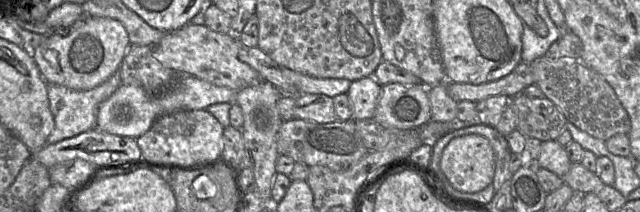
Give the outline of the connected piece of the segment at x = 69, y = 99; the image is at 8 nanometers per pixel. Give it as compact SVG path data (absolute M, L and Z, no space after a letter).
M120 68L108 80L91 90L77 91L61 85L48 84L49 107L54 117L55 126L47 139L47 144L55 144L95 129L100 104L107 100L120 85Z

